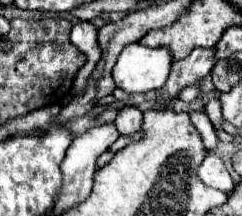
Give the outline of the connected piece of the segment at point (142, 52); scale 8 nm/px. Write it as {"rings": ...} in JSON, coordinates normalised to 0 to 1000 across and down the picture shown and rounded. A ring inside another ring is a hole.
{"rings":[[[529,204],[471,315],[463,361],[488,407],[529,435],[554,426],[620,426],[678,398],[702,343],[711,259],[678,222],[612,222],[595,204]]]}

